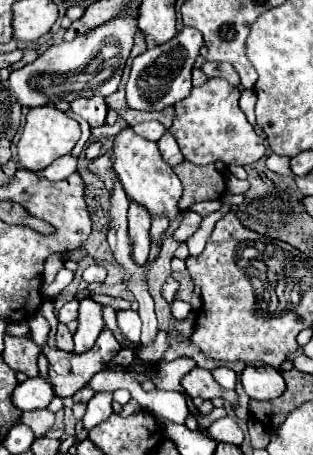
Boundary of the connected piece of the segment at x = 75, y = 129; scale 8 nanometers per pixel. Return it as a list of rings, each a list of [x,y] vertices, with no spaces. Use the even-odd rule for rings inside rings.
[[[42,105],[36,109],[30,109],[26,115],[26,127],[22,131],[22,137],[18,141],[18,163],[24,169],[30,169],[34,173],[42,171],[46,165],[50,165],[54,159],[68,155],[74,145],[80,139],[80,125],[76,119],[68,117],[66,113],[62,113],[60,109],[52,107],[52,105]]]

